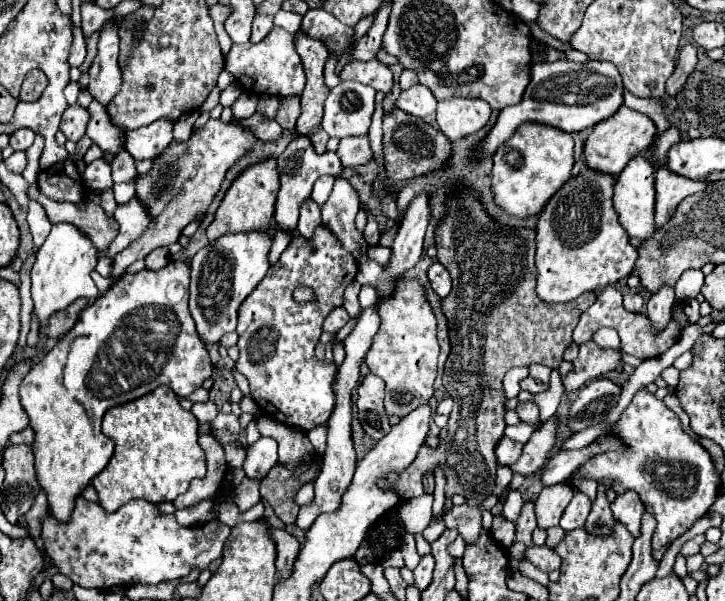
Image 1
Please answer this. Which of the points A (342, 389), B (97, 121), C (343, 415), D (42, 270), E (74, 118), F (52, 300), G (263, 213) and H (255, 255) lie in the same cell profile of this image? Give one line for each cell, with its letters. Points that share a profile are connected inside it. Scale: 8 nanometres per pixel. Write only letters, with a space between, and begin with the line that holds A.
A C
B
D F
E
G
H

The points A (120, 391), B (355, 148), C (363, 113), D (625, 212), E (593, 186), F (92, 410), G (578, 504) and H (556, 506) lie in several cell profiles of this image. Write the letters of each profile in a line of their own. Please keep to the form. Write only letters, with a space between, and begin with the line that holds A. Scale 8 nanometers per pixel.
A F
B
C
D
E
G
H

